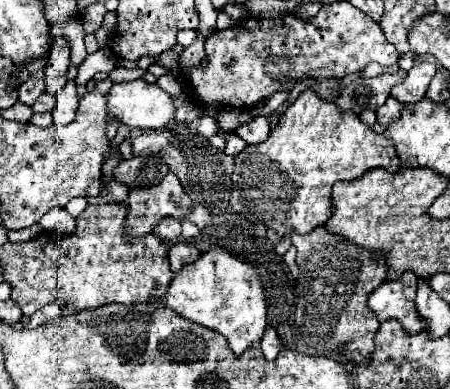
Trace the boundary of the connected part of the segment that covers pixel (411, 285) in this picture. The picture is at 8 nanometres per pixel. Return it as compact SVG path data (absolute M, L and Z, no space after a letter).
M407 271L397 281L385 281L371 295L367 307L377 315L379 323L397 319L407 335L419 333L423 327L417 309L415 309L417 277Z

